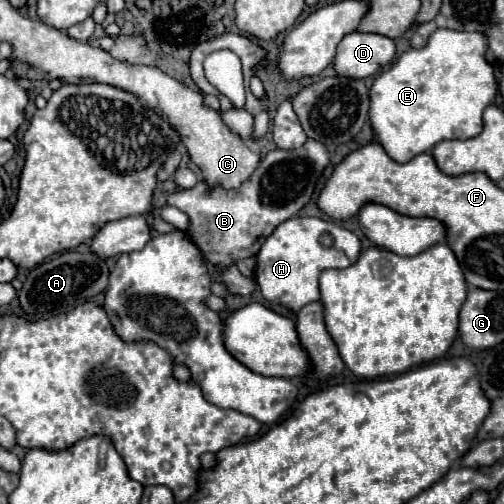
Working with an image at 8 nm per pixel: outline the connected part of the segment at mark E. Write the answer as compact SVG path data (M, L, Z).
M437 29L421 49L409 49L383 73L379 73L369 91L369 121L375 141L397 163L411 161L415 155L429 153L445 139L471 139L483 129L483 109L495 99L495 73L485 61L487 37L483 33Z

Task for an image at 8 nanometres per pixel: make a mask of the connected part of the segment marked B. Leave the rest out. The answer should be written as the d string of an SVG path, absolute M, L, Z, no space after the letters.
M307 139L307 143L295 151L269 151L253 175L237 189L223 189L219 185L209 187L201 179L195 187L169 195L167 205L177 207L189 217L185 235L197 245L203 261L207 265L225 267L231 261L255 257L269 233L273 233L273 229L283 221L295 217L311 201L319 177L327 165L327 147L319 141Z

